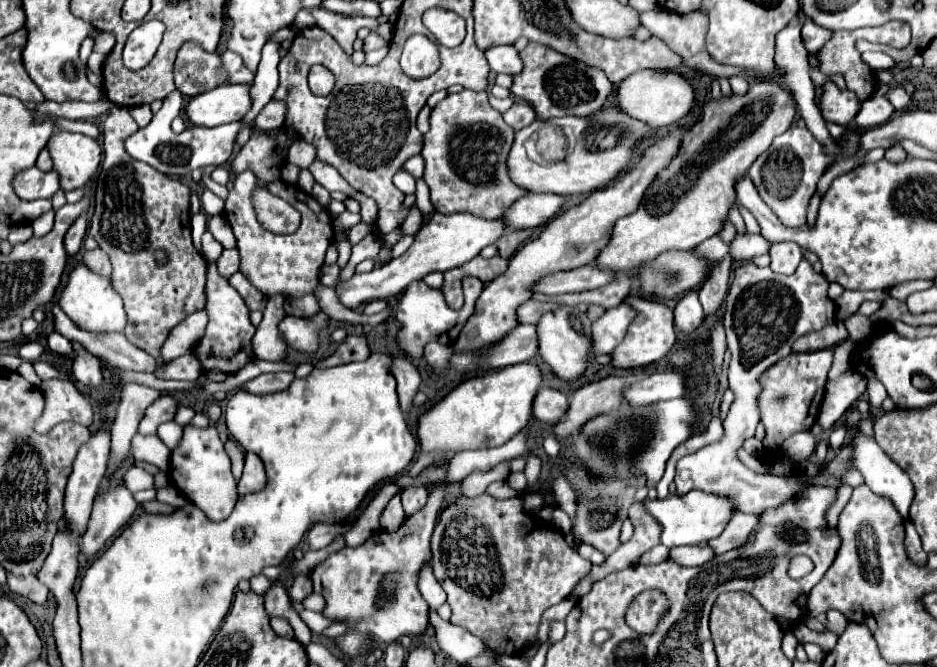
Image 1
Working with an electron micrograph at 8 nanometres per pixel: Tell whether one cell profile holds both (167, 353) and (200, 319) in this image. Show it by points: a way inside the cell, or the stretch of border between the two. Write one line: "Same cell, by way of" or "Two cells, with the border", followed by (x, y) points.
Same cell, by way of (185, 337)

